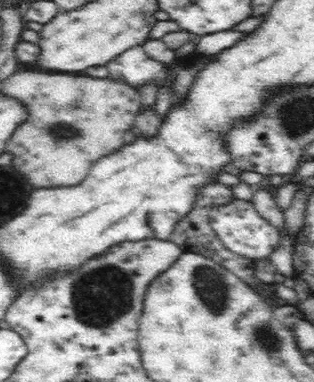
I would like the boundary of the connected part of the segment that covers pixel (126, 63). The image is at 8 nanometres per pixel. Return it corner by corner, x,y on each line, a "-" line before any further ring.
142,45
134,46
118,57
114,57
112,61
106,65
109,76
115,80
124,80
132,89
140,90
144,88
144,82
150,78
156,78
158,82
162,82
164,78
164,70
162,63
150,60
142,49

